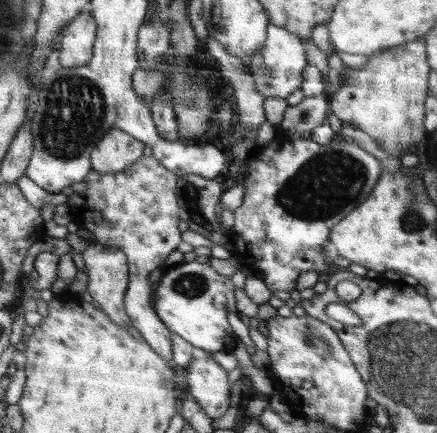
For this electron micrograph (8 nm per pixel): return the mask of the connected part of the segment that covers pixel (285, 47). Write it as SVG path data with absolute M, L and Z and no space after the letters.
M273 24L268 25L266 40L265 45L254 52L250 61L249 71L252 73L255 90L265 98L286 99L302 85L302 73L306 68L306 53L302 47L302 40L296 34Z

